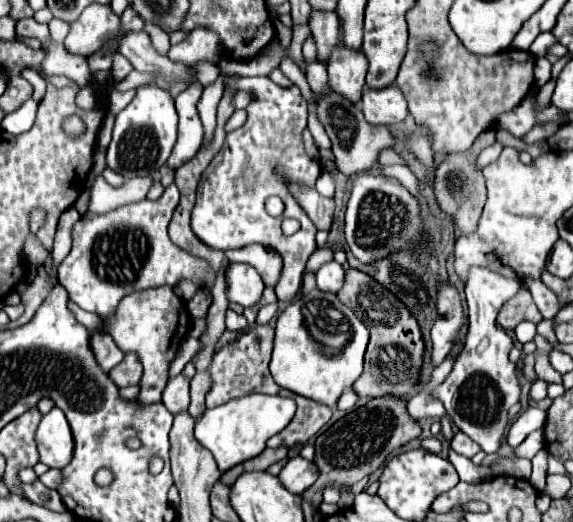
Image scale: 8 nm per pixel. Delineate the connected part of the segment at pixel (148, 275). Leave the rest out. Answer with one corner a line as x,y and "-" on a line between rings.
170,184
154,202
140,200
108,214
86,214
84,220
78,220
72,230
72,250
58,268
58,282
68,290
70,298
82,310
98,314
106,326
126,294
158,286
174,288
182,280
190,280
198,288
212,288
218,272
210,262
182,250
168,236
168,224
178,202
178,188

